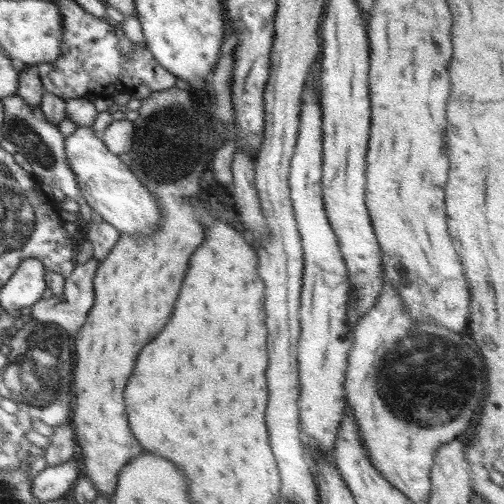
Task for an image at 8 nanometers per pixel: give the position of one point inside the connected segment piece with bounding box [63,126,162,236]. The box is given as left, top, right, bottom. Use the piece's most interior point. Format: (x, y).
(110, 188)

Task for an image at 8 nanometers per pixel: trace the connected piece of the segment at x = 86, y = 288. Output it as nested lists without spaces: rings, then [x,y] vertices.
[[[94,255],[86,263],[75,263],[74,270],[65,279],[62,295],[36,301],[31,306],[32,318],[42,322],[57,322],[74,337],[93,307],[93,278],[98,265]]]

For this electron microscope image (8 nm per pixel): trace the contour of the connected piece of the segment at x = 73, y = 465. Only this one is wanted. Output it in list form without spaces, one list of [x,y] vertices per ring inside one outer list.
[[[74,457],[62,464],[47,466],[34,477],[32,490],[34,497],[44,503],[67,495],[72,491],[83,466],[82,459]]]

